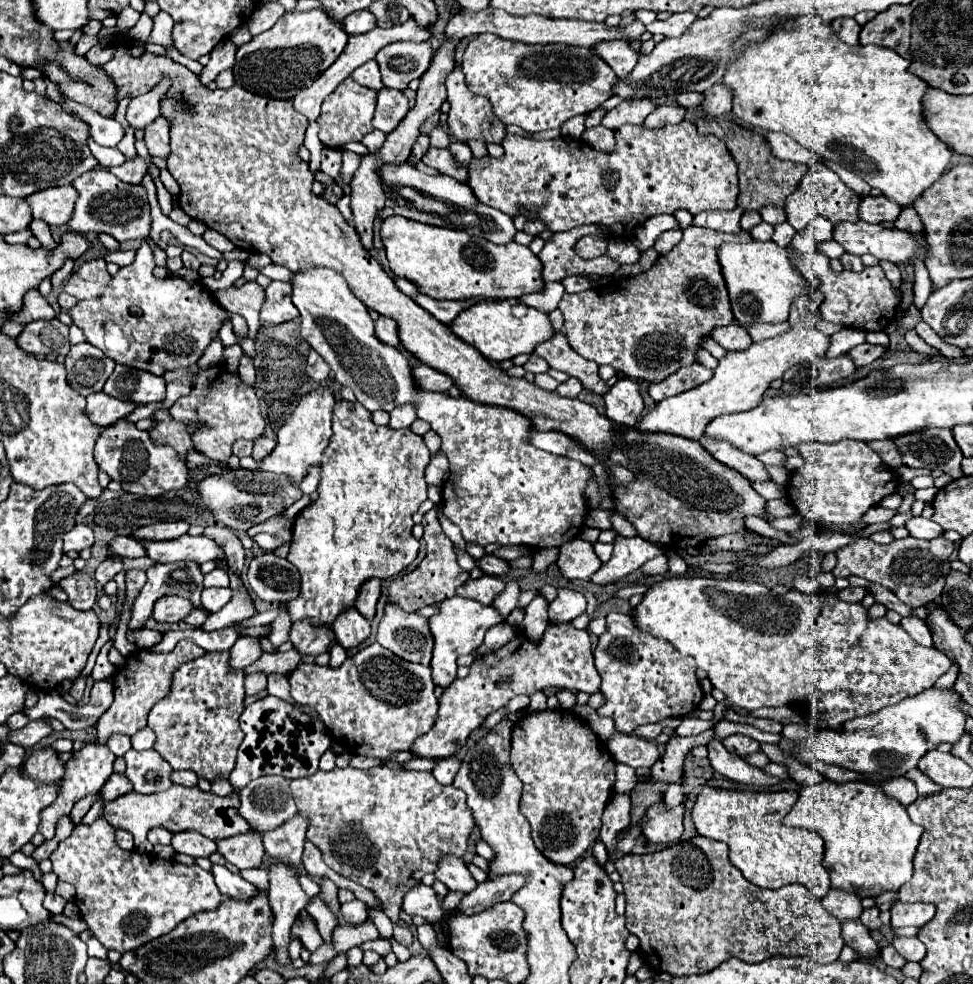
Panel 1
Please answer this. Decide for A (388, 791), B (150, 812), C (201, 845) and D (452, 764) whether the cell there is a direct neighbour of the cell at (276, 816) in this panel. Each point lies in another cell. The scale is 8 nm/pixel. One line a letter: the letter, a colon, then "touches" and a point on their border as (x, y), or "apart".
A: touches (292, 796)
B: touches (244, 816)
C: apart
D: apart

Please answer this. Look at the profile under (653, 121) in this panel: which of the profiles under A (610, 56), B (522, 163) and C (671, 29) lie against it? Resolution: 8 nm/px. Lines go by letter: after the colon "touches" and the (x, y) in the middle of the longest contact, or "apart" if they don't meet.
A: apart
B: touches (661, 127)
C: apart

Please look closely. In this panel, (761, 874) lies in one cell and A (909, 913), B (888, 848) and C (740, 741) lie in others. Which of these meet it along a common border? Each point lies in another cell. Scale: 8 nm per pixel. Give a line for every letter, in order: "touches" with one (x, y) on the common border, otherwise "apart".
A: apart
B: touches (814, 831)
C: apart

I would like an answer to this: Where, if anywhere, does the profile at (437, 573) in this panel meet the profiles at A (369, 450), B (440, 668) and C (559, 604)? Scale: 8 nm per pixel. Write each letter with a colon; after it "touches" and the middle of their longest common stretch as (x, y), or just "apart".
A: touches (399, 573)
B: touches (444, 599)
C: apart

